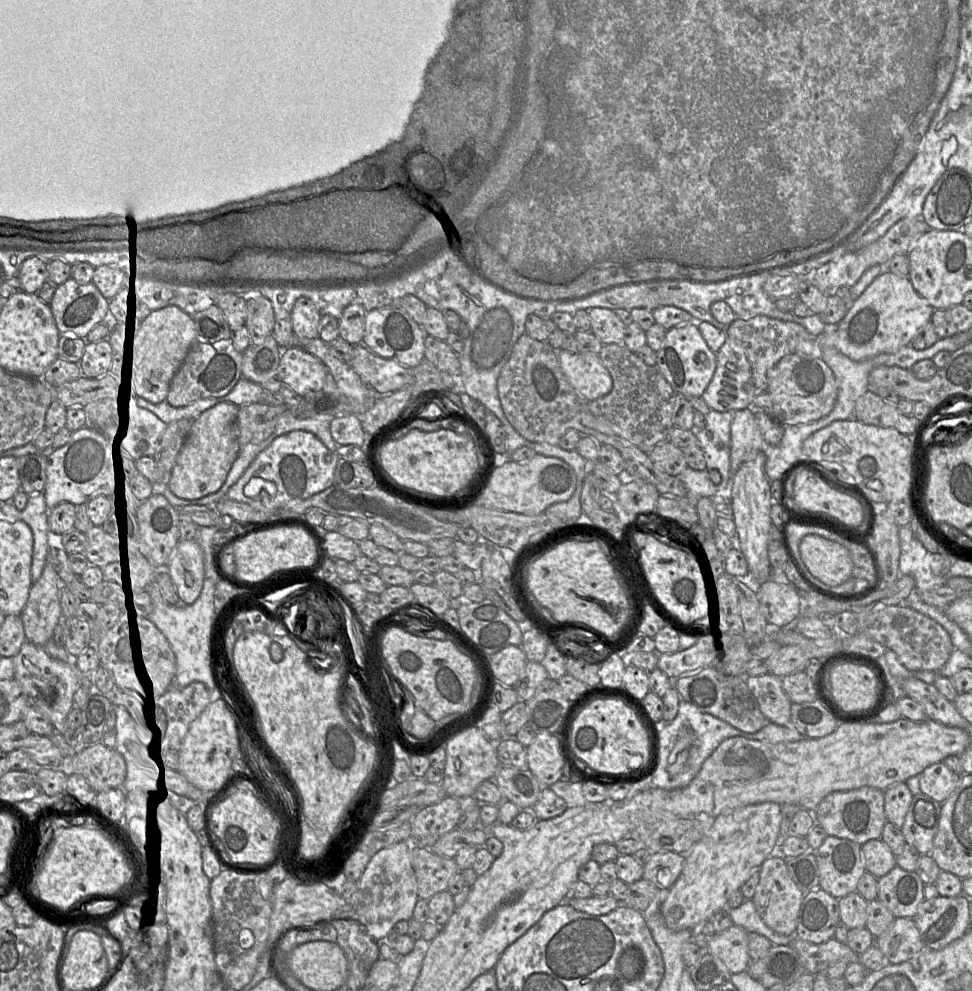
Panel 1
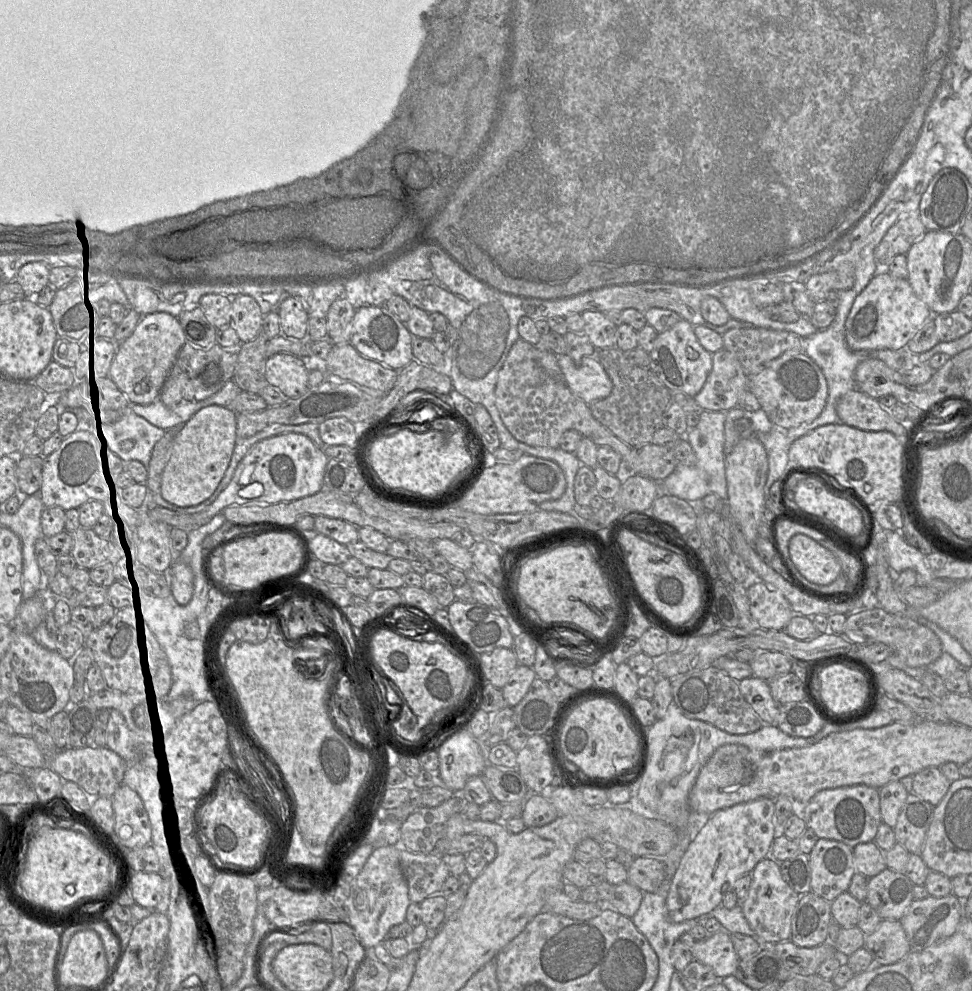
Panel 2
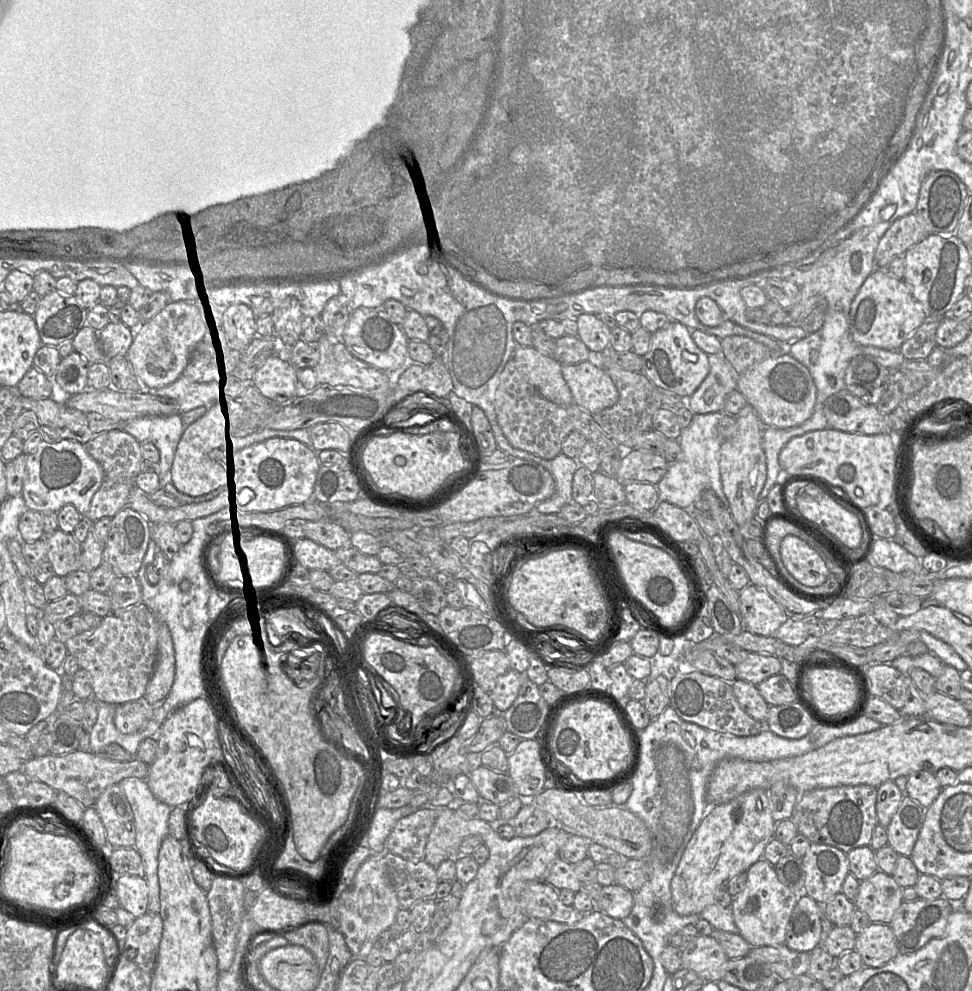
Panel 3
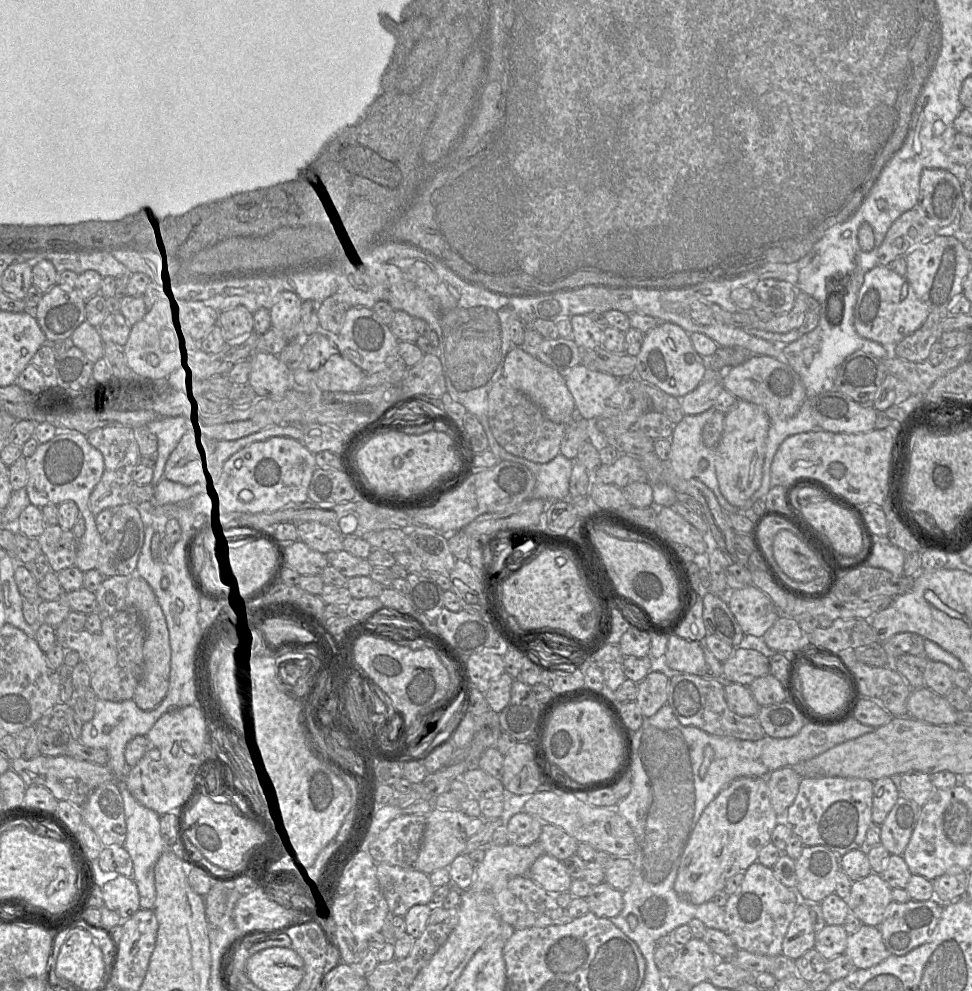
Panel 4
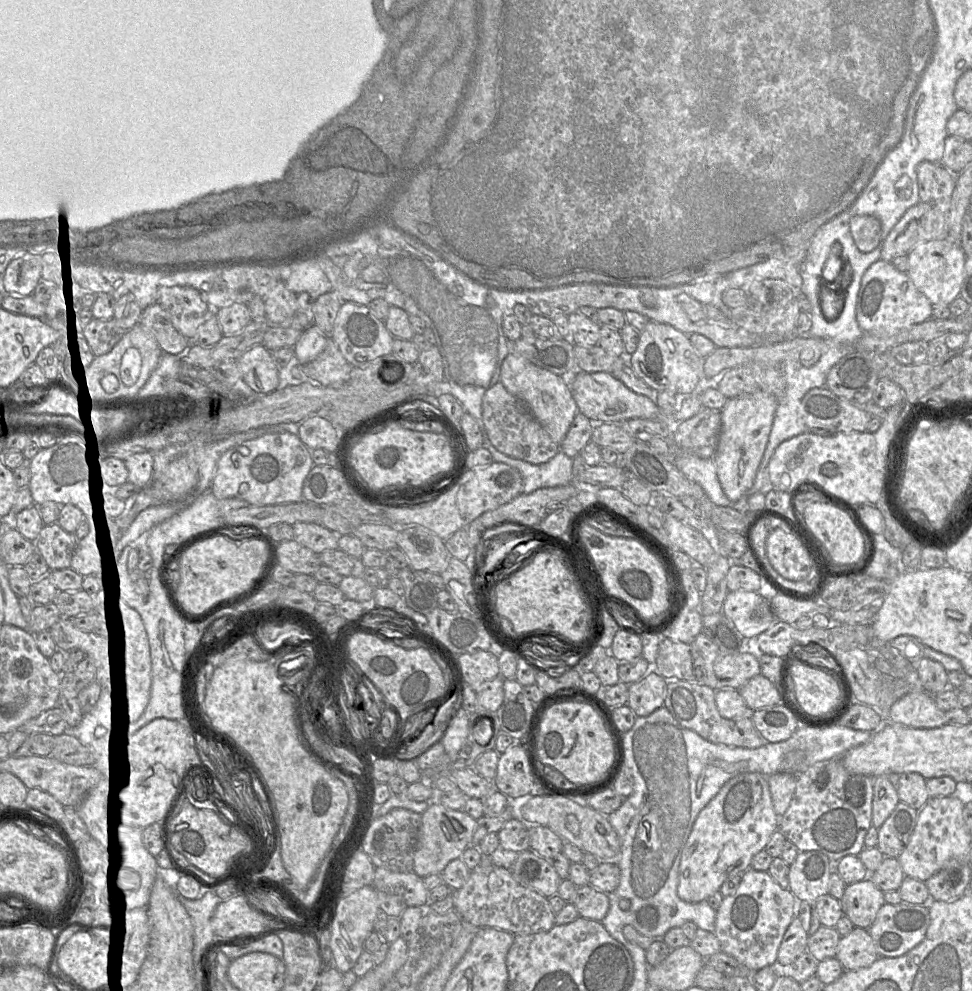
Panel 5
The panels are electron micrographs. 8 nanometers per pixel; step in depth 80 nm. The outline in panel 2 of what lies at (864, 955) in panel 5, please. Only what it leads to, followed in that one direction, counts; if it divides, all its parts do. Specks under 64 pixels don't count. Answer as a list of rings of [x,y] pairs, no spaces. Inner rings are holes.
[[[882,920],[875,931],[865,936],[863,947],[874,955],[876,966],[894,964],[911,951],[899,920]]]

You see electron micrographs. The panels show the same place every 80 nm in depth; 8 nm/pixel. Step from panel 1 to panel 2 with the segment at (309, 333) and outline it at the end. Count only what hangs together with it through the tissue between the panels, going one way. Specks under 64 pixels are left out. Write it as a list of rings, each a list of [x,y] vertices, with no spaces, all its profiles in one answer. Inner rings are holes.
[[[289,297],[278,310],[281,335],[289,340],[307,340],[309,314],[297,297]]]

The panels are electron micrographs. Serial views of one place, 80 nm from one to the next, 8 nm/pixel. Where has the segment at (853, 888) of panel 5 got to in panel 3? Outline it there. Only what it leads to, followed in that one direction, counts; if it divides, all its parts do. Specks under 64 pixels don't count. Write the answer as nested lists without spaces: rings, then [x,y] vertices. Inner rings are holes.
[[[878,870],[868,879],[860,881],[855,907],[866,913],[872,923],[889,925],[903,903],[903,889],[891,875]]]

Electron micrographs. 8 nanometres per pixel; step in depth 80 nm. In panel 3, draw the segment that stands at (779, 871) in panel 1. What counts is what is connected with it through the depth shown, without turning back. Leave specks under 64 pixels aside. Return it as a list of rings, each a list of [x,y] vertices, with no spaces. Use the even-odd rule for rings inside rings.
[[[764,858],[747,870],[745,888],[733,896],[731,905],[738,933],[753,947],[785,944],[787,926],[799,898],[779,879],[774,866]]]

